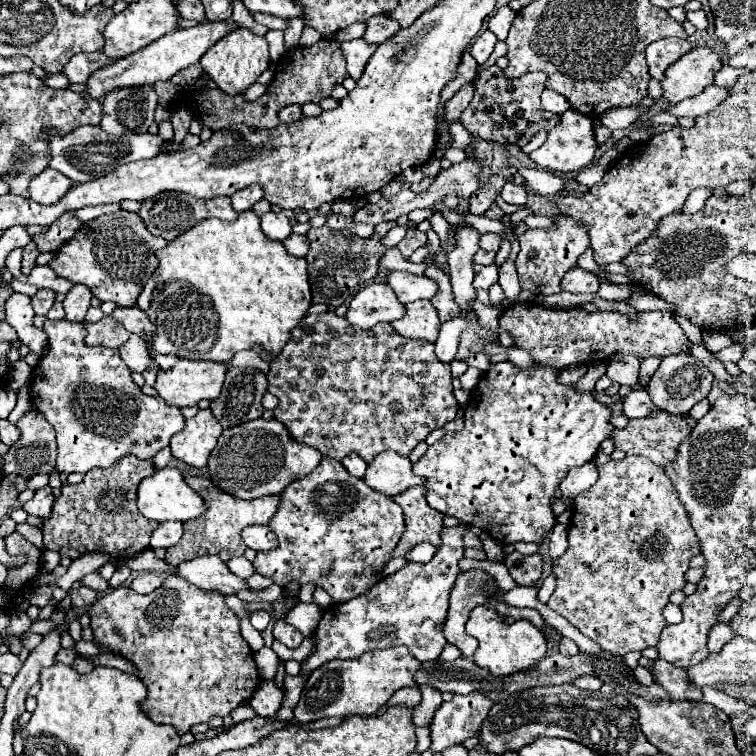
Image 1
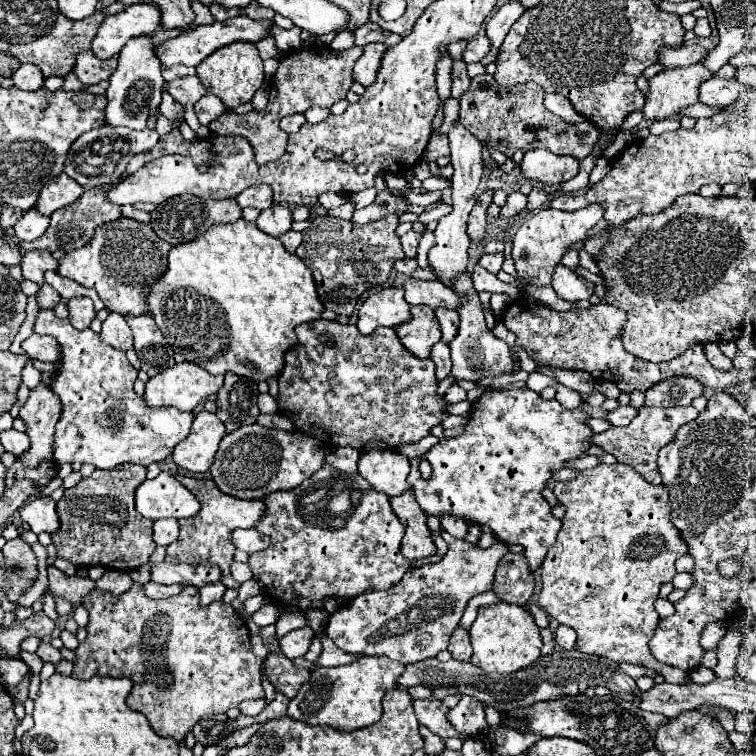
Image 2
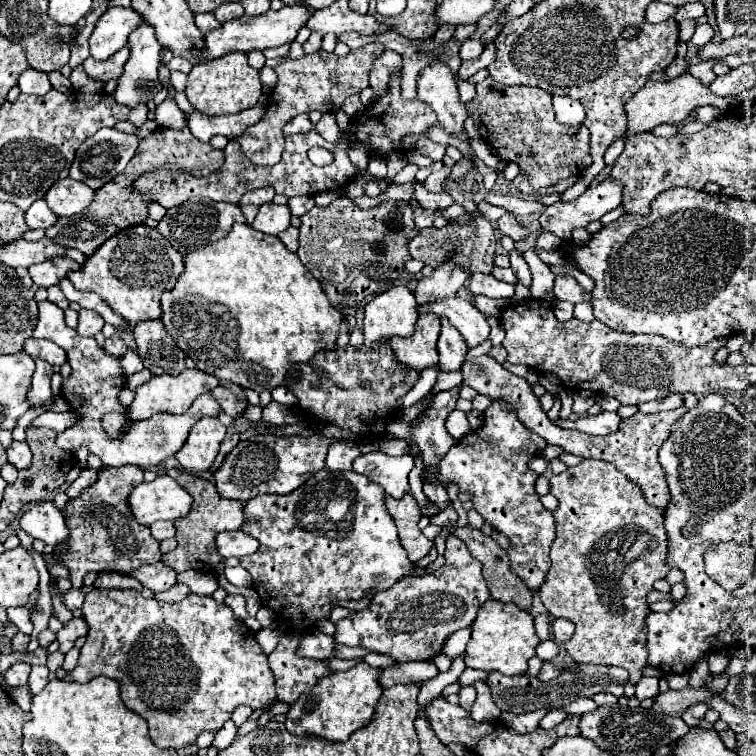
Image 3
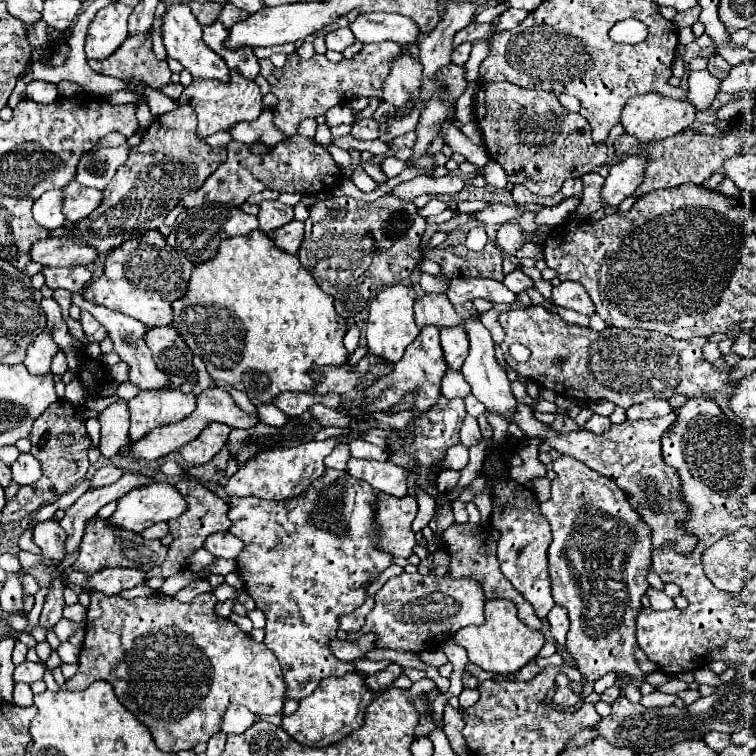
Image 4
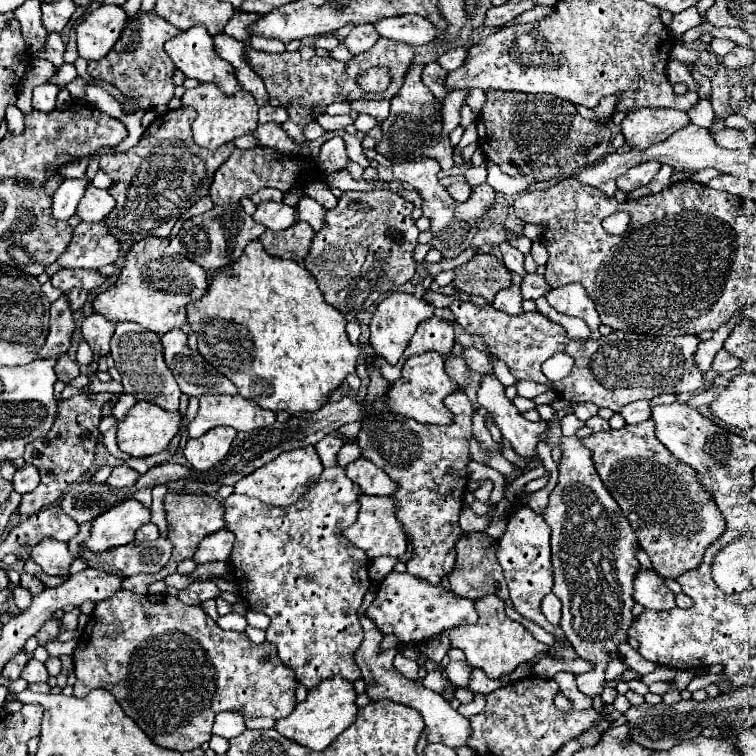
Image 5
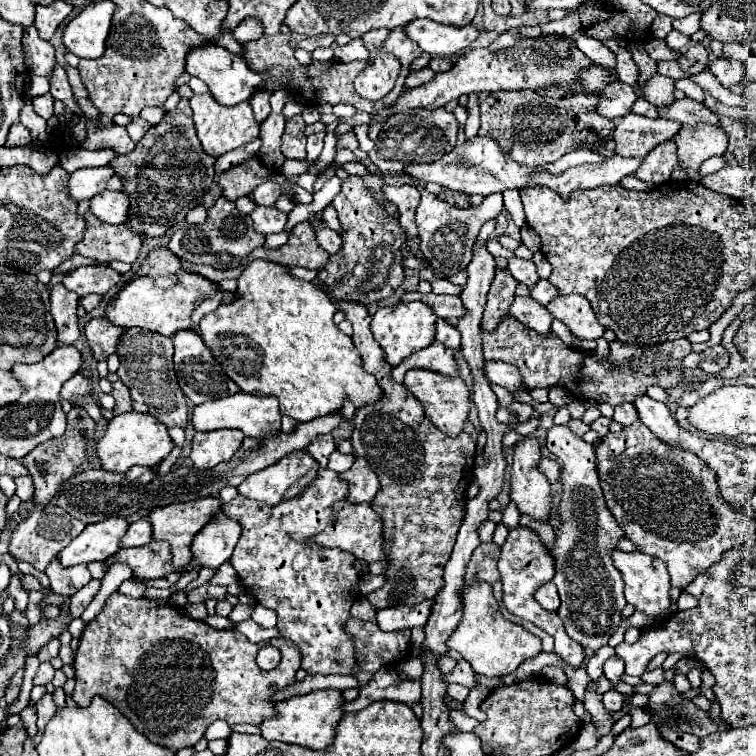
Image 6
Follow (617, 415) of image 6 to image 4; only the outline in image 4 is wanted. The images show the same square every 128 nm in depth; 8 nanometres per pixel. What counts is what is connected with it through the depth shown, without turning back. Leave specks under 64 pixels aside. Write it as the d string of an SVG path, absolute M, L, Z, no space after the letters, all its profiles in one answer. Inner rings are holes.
M652 398L652 400L646 400L642 404L634 404L626 410L626 416L628 420L652 420L652 418L662 418L670 412L670 404L666 400L660 400L660 398Z

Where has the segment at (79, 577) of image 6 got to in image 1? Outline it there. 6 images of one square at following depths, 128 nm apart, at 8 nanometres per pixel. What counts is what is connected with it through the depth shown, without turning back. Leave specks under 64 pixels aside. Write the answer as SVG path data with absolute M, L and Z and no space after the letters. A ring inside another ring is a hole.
M50 486L42 488L42 490L36 490L36 496L26 502L22 508L30 514L30 516L36 516L40 520L46 520L52 512L52 504L54 504L54 496L52 496L52 490Z

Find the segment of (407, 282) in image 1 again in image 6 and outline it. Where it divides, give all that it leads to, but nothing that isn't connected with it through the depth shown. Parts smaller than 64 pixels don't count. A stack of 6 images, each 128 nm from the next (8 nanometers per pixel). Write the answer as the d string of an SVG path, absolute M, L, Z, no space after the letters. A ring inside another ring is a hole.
M526 436L514 446L514 462L510 468L510 502L516 504L520 514L538 522L550 522L552 496L546 476L538 470L540 444L536 438Z

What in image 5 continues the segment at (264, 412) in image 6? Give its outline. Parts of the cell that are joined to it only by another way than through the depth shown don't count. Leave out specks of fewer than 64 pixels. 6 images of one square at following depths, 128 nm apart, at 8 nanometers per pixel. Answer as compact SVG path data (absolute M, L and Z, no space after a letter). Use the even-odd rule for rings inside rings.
M240 394L200 396L200 408L190 422L190 438L200 438L216 426L232 426L238 432L252 432L276 422L276 412L260 408L254 400L246 400Z

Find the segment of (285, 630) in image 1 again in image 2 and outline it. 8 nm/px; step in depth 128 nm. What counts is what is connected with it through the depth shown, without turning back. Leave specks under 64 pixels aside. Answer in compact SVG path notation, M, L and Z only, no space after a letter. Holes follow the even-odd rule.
M304 626L304 628L292 630L292 632L288 632L288 636L280 638L280 648L282 648L284 656L294 660L294 658L300 658L308 652L312 638L314 638L314 630L310 626Z

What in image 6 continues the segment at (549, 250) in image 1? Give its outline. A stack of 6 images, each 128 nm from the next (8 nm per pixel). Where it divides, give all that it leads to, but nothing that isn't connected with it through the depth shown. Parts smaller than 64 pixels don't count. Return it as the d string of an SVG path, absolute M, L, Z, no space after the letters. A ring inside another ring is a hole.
M666 140L664 144L658 144L642 160L640 170L634 172L634 176L638 176L644 182L662 184L662 182L670 180L674 166L676 166L676 144L674 144L674 140Z

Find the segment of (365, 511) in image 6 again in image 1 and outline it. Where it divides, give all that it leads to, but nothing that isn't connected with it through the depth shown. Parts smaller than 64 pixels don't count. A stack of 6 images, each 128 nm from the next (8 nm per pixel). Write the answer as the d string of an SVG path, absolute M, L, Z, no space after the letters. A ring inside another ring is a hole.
M412 486L400 494L394 496L394 502L402 508L406 530L394 548L392 556L404 556L420 542L430 542L432 546L440 546L440 530L442 530L442 518L444 514L434 512L434 508L428 508L428 502L424 500L424 488Z

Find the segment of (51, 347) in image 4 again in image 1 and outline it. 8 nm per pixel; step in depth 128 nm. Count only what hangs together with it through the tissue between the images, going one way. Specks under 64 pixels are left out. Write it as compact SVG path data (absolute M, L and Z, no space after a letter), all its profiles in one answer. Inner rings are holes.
M32 408L16 424L22 432L20 440L4 456L4 474L20 472L22 476L48 474L56 464L54 428L44 416Z

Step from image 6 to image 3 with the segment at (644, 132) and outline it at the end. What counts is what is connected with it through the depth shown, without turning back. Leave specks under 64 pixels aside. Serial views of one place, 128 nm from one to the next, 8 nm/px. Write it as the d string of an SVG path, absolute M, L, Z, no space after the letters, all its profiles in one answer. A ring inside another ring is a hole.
M682 74L670 82L654 82L650 80L644 88L640 88L624 106L626 110L626 118L628 118L628 130L624 134L624 139L628 136L638 134L638 132L648 132L660 124L680 124L684 122L694 108L698 106L716 106L722 111L728 111L732 106L740 104L740 96L736 97L720 97L708 90L706 86L702 86L694 76L690 74Z

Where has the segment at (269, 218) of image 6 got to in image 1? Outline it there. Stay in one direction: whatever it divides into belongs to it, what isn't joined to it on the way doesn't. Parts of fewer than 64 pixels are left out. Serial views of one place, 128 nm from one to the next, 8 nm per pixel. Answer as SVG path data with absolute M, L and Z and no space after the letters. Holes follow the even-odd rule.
M270 210L268 214L260 216L260 226L262 226L262 232L270 240L284 240L286 236L292 234L292 224L290 224L288 216L284 216L282 212Z

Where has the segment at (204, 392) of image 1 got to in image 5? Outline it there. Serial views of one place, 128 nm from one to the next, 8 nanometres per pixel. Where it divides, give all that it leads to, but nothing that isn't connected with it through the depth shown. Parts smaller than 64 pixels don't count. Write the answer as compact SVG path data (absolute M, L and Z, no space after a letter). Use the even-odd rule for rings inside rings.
M138 402L134 408L130 408L124 416L122 422L118 422L118 432L116 432L116 440L118 440L118 448L134 458L146 458L146 456L154 456L162 450L166 450L172 442L172 438L178 432L178 424L180 424L180 414L178 412L164 412L162 408L156 408L154 404L148 402Z

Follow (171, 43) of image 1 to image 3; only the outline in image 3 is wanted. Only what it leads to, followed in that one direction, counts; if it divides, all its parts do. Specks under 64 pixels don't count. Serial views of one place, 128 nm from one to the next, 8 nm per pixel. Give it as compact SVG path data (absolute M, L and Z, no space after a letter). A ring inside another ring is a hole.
M284 6L278 12L276 10L268 10L262 16L246 16L244 14L242 18L230 20L230 22L222 24L218 30L208 32L206 38L204 38L206 48L202 52L198 52L196 56L214 60L214 58L226 56L230 52L266 50L266 48L276 48L276 46L282 46L282 44L290 44L296 38L298 30L306 26L308 18L310 18L310 8L304 8L304 6Z

